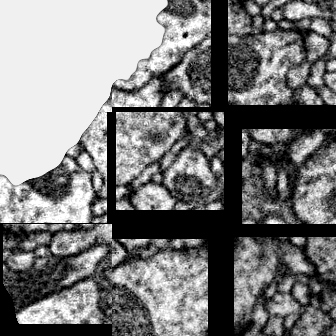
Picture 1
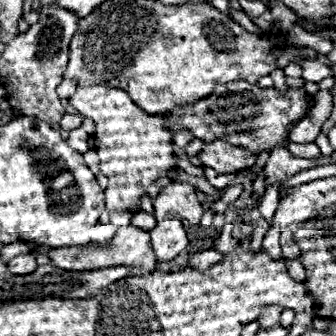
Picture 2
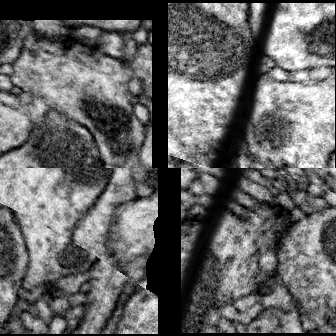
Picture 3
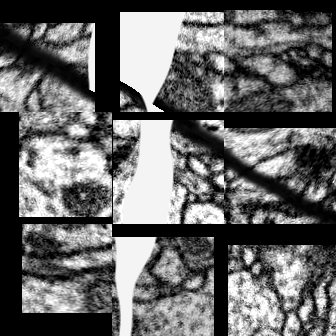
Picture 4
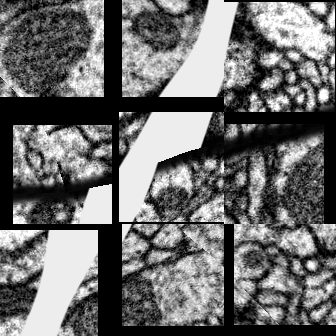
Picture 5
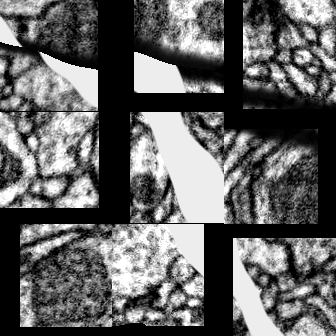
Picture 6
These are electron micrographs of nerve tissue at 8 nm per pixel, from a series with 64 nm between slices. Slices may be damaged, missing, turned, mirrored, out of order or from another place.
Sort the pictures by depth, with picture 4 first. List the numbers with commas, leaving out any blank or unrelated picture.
4, 5, 6, 2, 1, 3

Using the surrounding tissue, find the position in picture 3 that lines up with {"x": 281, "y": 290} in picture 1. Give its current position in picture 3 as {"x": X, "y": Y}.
{"x": 198, "y": 181}

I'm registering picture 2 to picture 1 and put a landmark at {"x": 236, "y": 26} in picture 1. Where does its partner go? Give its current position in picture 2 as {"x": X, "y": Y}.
{"x": 253, "y": 71}

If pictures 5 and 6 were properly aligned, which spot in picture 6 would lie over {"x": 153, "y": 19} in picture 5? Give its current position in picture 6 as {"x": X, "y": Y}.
{"x": 215, "y": 11}

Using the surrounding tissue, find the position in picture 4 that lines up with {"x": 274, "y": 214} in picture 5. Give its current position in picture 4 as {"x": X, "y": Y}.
{"x": 320, "y": 299}

